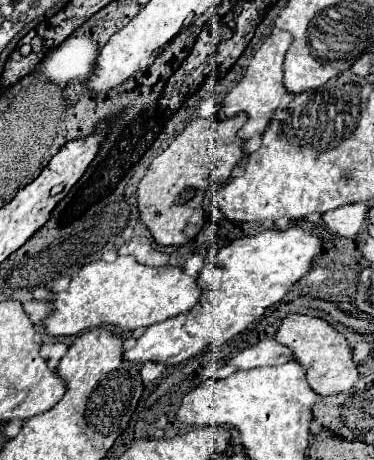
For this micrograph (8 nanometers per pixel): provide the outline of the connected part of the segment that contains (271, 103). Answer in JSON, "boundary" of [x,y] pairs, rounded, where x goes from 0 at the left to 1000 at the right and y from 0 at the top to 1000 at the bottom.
{"boundary":[[[738,65],[727,78],[717,78],[711,91],[679,117],[668,143],[658,148],[652,170],[604,204],[604,213],[594,222],[594,243],[604,252],[631,252],[636,243],[658,243],[663,248],[663,265],[636,287],[636,296],[647,304],[668,304],[674,296],[701,291],[717,278],[733,239],[749,230],[749,217],[765,204],[759,200],[759,152],[754,152],[754,139],[759,139],[759,117],[765,117],[775,96],[781,96],[781,78],[770,78],[770,70],[759,70],[759,65]]]}

